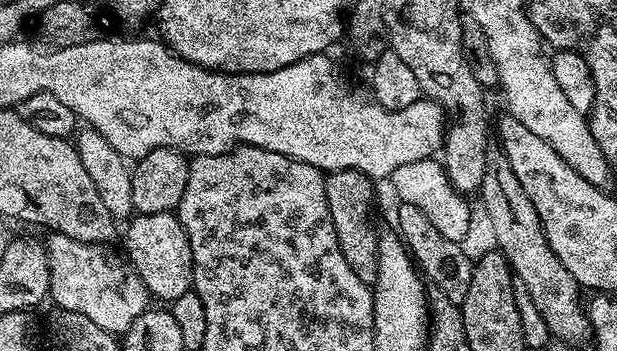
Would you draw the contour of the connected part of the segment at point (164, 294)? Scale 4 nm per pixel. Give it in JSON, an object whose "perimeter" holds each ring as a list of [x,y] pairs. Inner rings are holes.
{"perimeter":[[[175,212],[136,215],[127,226],[125,256],[141,278],[141,282],[145,282],[148,293],[154,299],[155,296],[159,299],[156,301],[170,302],[181,298],[181,294],[192,291],[195,264],[191,260],[189,238],[181,226],[178,215]]]}

